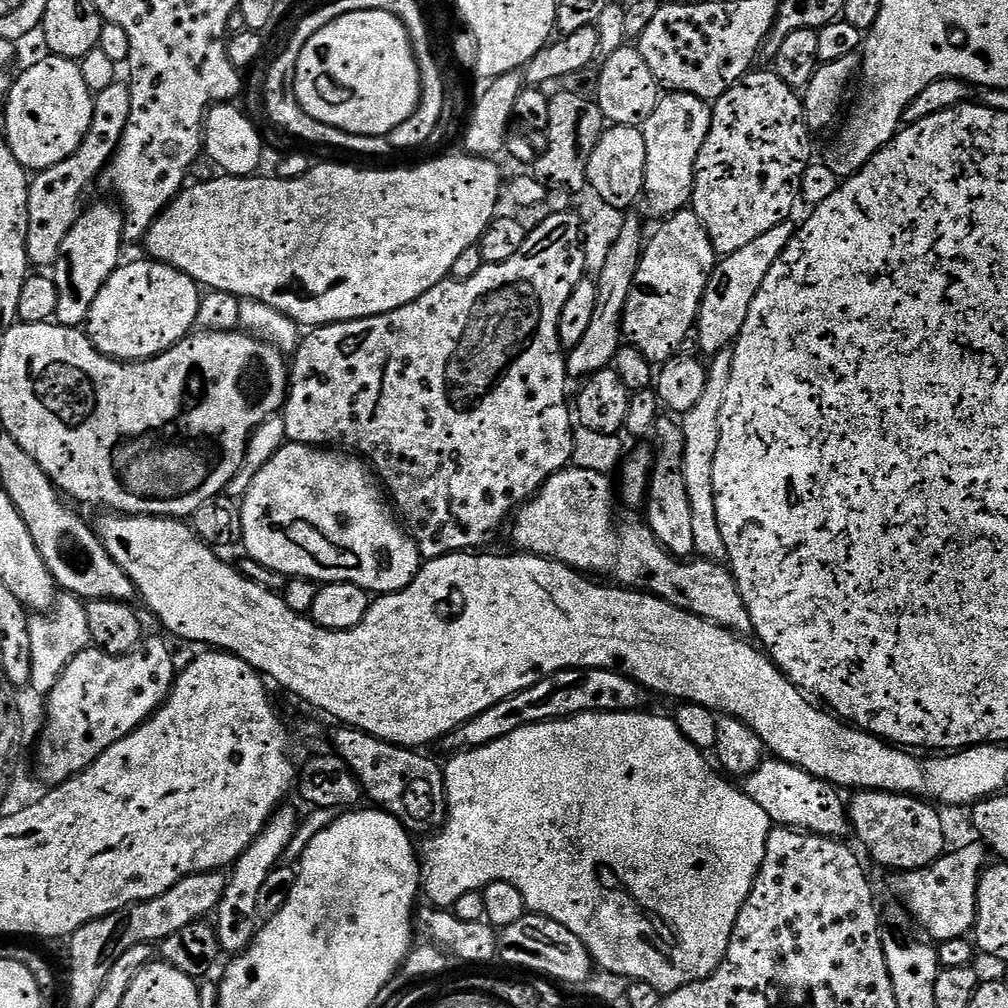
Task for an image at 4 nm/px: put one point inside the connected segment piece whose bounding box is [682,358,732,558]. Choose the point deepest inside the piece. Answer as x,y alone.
701,426

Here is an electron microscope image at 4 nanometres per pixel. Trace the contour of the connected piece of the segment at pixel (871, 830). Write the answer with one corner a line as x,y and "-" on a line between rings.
857,791
856,796
847,805
846,811
851,831
856,832
864,848
884,868
897,868
897,873
914,872
917,868
929,868
935,860
946,852
944,846
944,820
940,817
941,809
918,796
904,796
901,792
866,792

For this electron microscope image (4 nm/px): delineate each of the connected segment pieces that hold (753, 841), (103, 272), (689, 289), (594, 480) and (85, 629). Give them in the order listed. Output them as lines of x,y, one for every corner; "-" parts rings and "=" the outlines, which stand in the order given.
644,711
584,712
564,720
547,720
545,724
522,726
514,730
514,734
506,734
506,738
498,738
498,742
455,753
449,759
452,761
443,765
444,785
448,791
448,823
425,839
428,841
424,848
422,844
423,895
432,896
433,905
452,906
462,894
479,892
494,882
510,882
518,886
529,913
566,926
570,934
587,946
593,961
603,971
613,972
628,982
641,980
662,994
711,976
728,953
736,919
766,858
766,842
774,825
766,810
747,796
743,787
736,785
735,788
732,785
735,783
721,775
710,760
708,765
704,757
707,755
684,737
675,719
651,716
=
115,203
112,204
96,204
88,209
85,207
77,215
74,226
70,226
66,242
62,242
60,256
54,265
58,292
54,320
66,328
80,328
87,321
90,306
94,306
94,298
98,298
98,290
106,286
106,282
122,263
120,247
126,244
124,217
121,209
=
691,210
675,212
661,224
664,225
653,236
651,233
644,249
644,257
640,259
638,274
634,278
634,286
630,290
630,298
626,302
622,325
622,332
627,343
631,347
637,348
645,358
653,362
667,362
683,349
680,347
683,346
688,331
691,328
693,331
694,325
697,323
704,291
718,263
717,250
696,212
=
575,466
563,468
560,472
555,472
552,477
541,486
539,492
535,496
521,504
514,513
514,521
516,525
512,528
512,540
517,544
519,551
524,554
531,554
534,556
545,556
551,560
562,562
566,566
575,568
576,571
585,574
596,574
592,572
601,572
604,576
613,576
615,583
620,586
635,586
637,589
645,592
651,592
653,596
659,596
662,600
670,601
674,607
682,609
684,612
689,612
695,616
700,616
703,620
710,620
714,624
723,624
726,628
731,628
737,634
748,634
752,632
752,623
750,622
750,614
746,610
746,606
742,602
742,594
738,590
736,580
732,576
731,571
723,563
717,562
712,558
680,558
672,556
667,549
662,547
658,542
658,538
650,529
643,519
640,520
616,520
616,500
618,504
618,496
614,491
614,484
608,481
609,477
603,472
595,472
594,470
582,470
=
71,594
57,595
54,607
47,614
36,614
28,621
30,626
30,654
32,655
31,691
47,694
54,690
60,675
68,663
79,652
92,644
90,622
86,622
88,606
78,596

